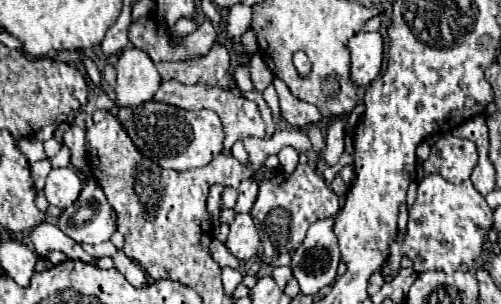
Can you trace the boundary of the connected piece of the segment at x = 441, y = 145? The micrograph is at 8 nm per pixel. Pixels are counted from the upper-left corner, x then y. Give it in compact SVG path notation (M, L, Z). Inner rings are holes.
M446 133L432 145L430 157L422 163L422 167L424 173L438 173L452 183L462 183L470 177L476 163L476 145L470 139L460 139Z

